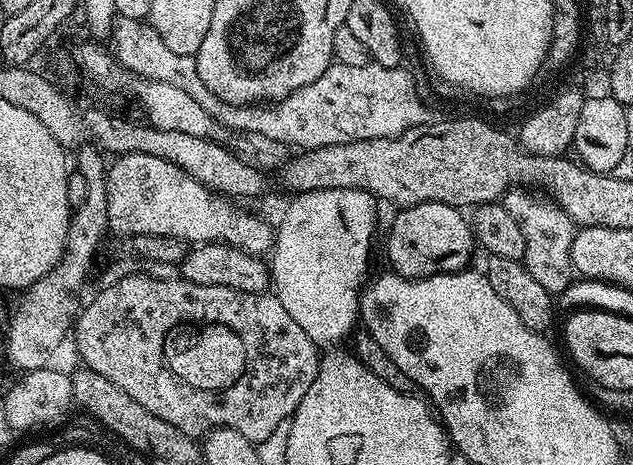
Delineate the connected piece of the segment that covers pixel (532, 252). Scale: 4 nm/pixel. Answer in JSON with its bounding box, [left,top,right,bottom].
[500,187,576,294]

